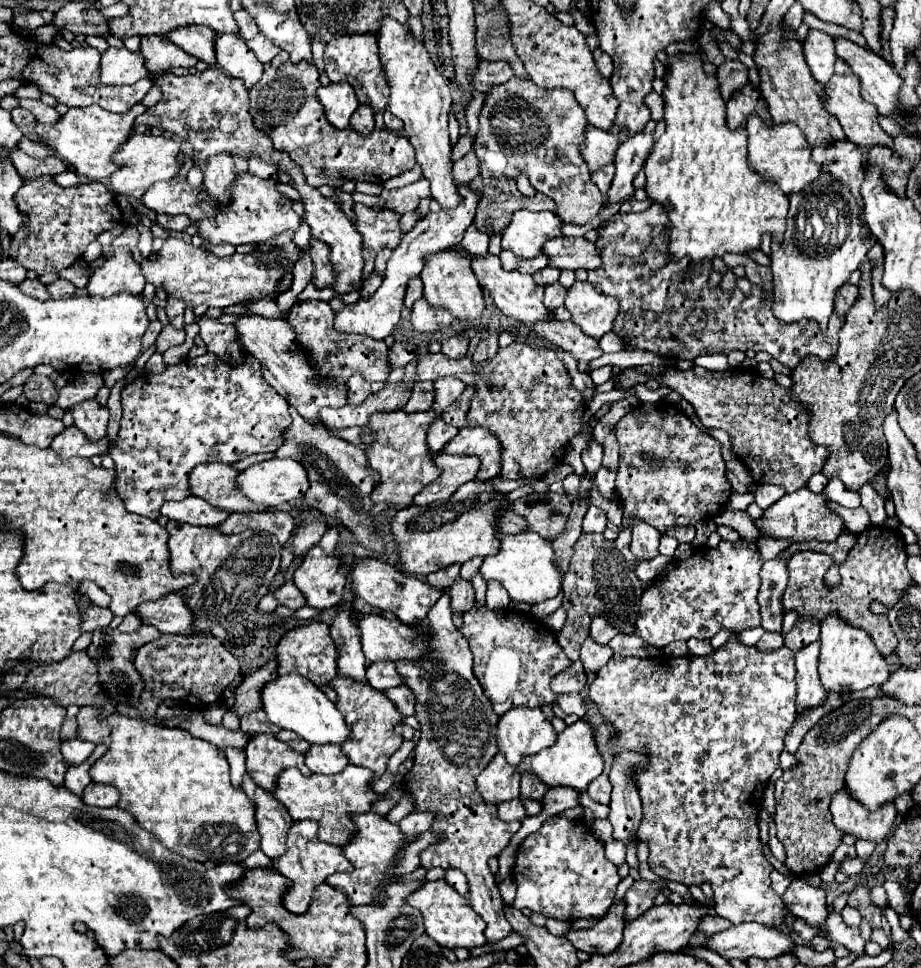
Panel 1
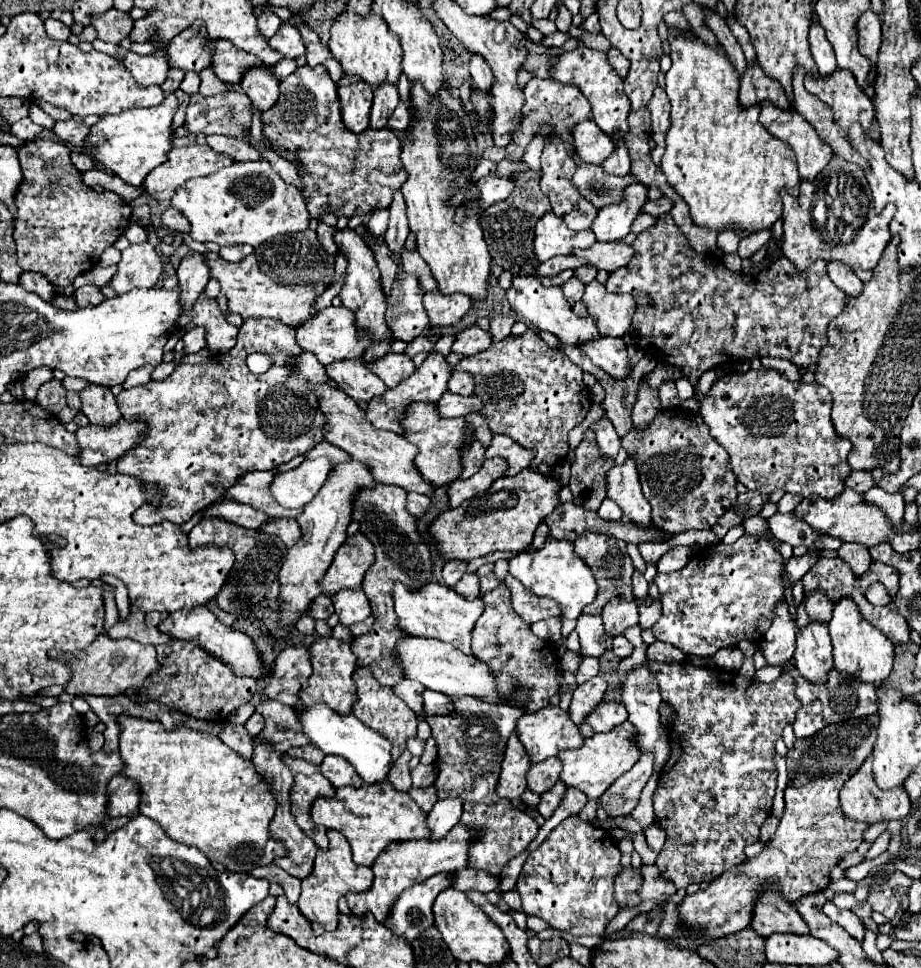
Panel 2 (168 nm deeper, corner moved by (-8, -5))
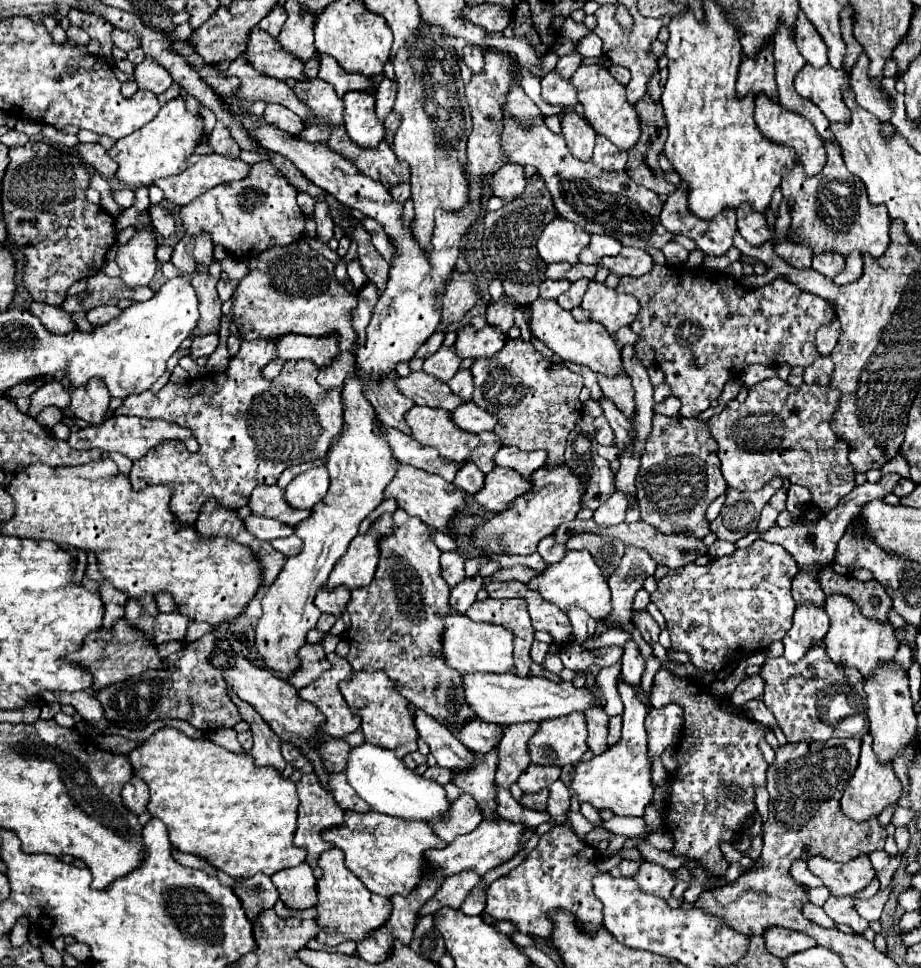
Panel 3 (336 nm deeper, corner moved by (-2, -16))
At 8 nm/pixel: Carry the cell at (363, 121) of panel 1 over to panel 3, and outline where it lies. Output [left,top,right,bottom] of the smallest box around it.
[375,78,395,122]

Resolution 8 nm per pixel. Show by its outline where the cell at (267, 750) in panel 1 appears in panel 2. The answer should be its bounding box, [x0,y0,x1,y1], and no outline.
[283,757,335,851]

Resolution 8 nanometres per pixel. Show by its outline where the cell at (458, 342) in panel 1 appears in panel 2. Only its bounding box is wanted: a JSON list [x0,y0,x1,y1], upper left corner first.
[453,325,491,357]

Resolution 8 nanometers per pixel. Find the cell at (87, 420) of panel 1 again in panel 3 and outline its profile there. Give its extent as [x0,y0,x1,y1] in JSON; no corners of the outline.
[71,380,111,424]

